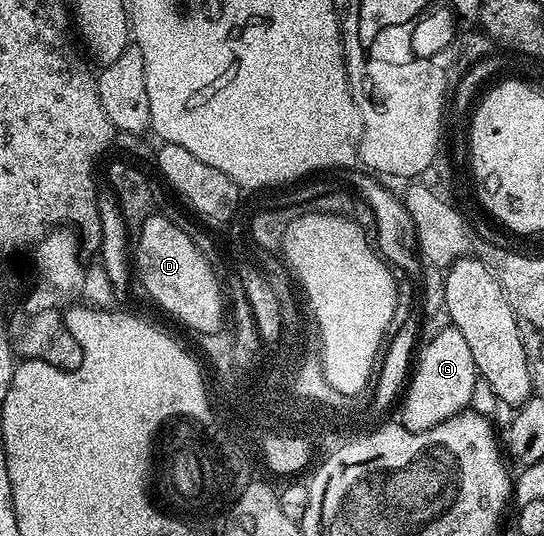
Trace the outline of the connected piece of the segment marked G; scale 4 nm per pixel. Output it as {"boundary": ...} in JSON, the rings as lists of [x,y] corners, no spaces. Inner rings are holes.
{"boundary":[[[450,327],[434,335],[434,339],[423,342],[410,370],[402,393],[402,404],[399,406],[399,424],[418,433],[438,427],[438,423],[446,419],[457,417],[471,406],[468,404],[476,393],[476,381],[478,385],[474,355],[470,355],[470,347],[466,344],[462,331]]]}

